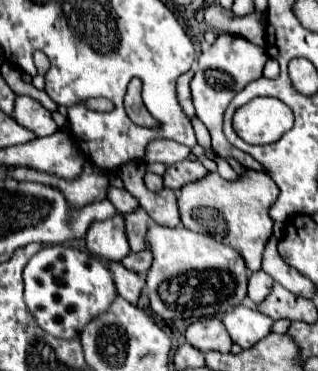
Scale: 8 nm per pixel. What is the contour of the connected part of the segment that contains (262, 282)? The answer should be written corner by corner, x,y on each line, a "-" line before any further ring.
262,269
252,273
250,279
248,279
248,297
250,297
250,301
260,303
262,297
268,295
272,283
274,283
274,279
270,275
266,275

